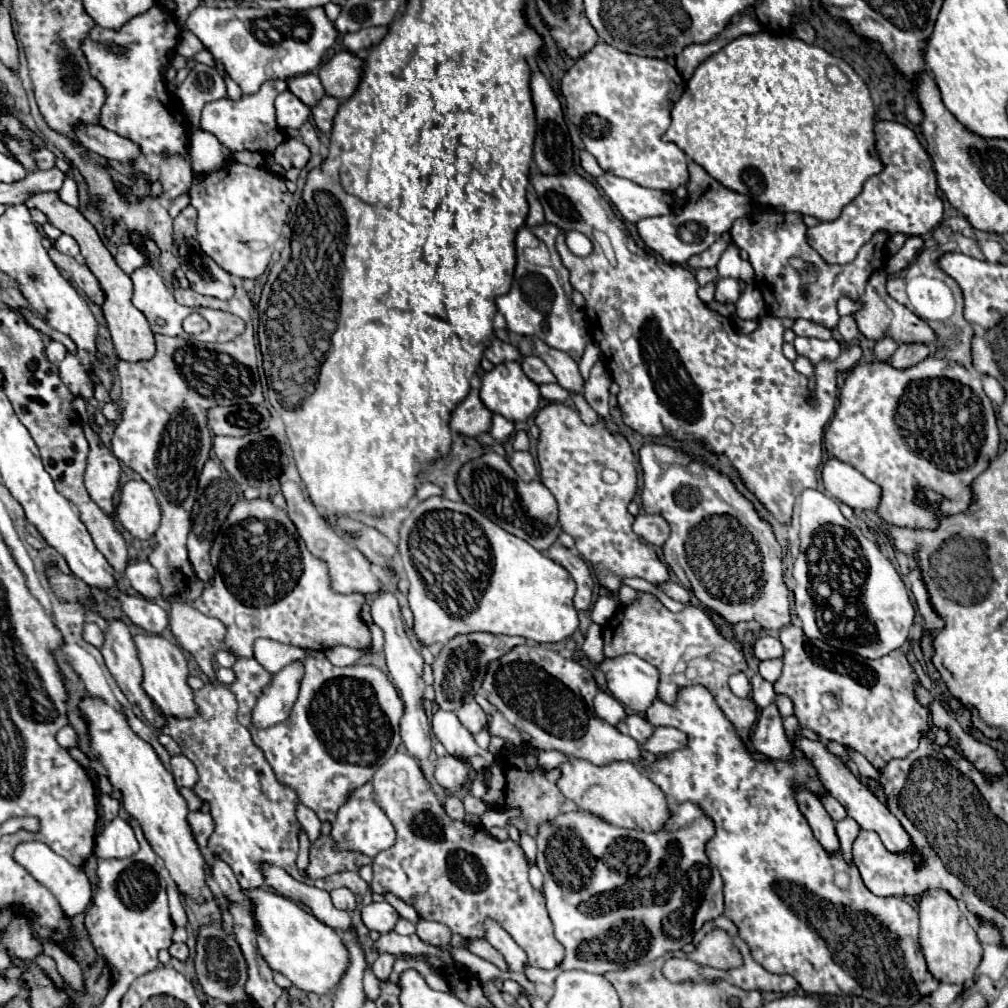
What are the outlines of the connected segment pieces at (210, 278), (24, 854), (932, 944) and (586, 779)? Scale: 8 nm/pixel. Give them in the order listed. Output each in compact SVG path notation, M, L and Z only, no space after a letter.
M188 239L180 245L180 263L182 263L182 271L186 273L186 279L190 281L190 289L194 289L196 293L210 295L216 299L230 299L234 295L232 277L228 275L228 271L224 271L220 265L216 265L214 259L210 259L206 253L202 253L200 245L194 239Z
M26 841L26 843L18 843L16 849L14 849L14 859L16 863L20 863L38 883L42 883L44 887L48 887L54 897L58 899L62 911L68 915L68 917L74 917L78 913L84 913L86 907L90 905L90 899L92 899L92 889L90 889L90 881L88 877L84 875L84 871L80 867L74 867L70 865L64 857L56 855L46 843L40 843L40 841Z
M948 891L936 895L924 893L920 899L920 945L930 973L940 983L970 983L982 959L982 947L968 917L960 911L958 901Z
M570 757L560 767L556 787L564 797L572 799L580 809L604 817L608 823L640 831L658 831L668 819L668 803L664 793L630 761L612 761L604 767L588 763L586 759Z

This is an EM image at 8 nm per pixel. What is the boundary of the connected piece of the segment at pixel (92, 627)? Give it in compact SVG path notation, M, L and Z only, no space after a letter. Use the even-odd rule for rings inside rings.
M86 623L84 625L84 639L100 649L104 643L104 633L100 631L100 627L96 623Z

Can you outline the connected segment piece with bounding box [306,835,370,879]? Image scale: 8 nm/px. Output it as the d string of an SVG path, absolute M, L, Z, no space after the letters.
M318 837L310 847L310 865L306 869L310 879L322 879L338 871L358 871L362 865L370 865L370 857L362 853L336 851L330 837Z

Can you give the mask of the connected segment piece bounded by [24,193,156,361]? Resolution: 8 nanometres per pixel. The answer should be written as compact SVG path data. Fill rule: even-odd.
M38 193L38 195L32 195L24 205L28 209L34 209L34 207L40 209L54 227L58 227L66 235L72 235L78 241L78 245L82 249L82 257L84 257L86 265L90 267L90 271L94 273L94 277L98 279L98 283L100 283L100 287L104 291L104 297L106 297L102 309L104 309L106 321L108 321L108 329L110 329L110 335L112 335L112 341L114 341L116 355L120 359L124 359L124 361L144 361L144 359L152 359L152 355L156 353L154 333L150 331L150 325L144 319L144 313L140 309L136 309L134 303L132 303L132 281L116 265L114 257L104 247L104 243L102 243L98 231L94 229L94 225L90 221L86 221L86 217L76 207L70 207L70 205L62 203L56 193Z

